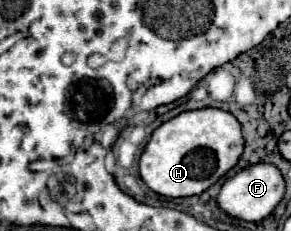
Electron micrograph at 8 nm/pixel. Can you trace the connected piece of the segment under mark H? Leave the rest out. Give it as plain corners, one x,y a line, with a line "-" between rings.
218,108
188,110
154,130
140,156
140,176
148,188
168,198
202,194
238,164
242,150
242,126
230,112

